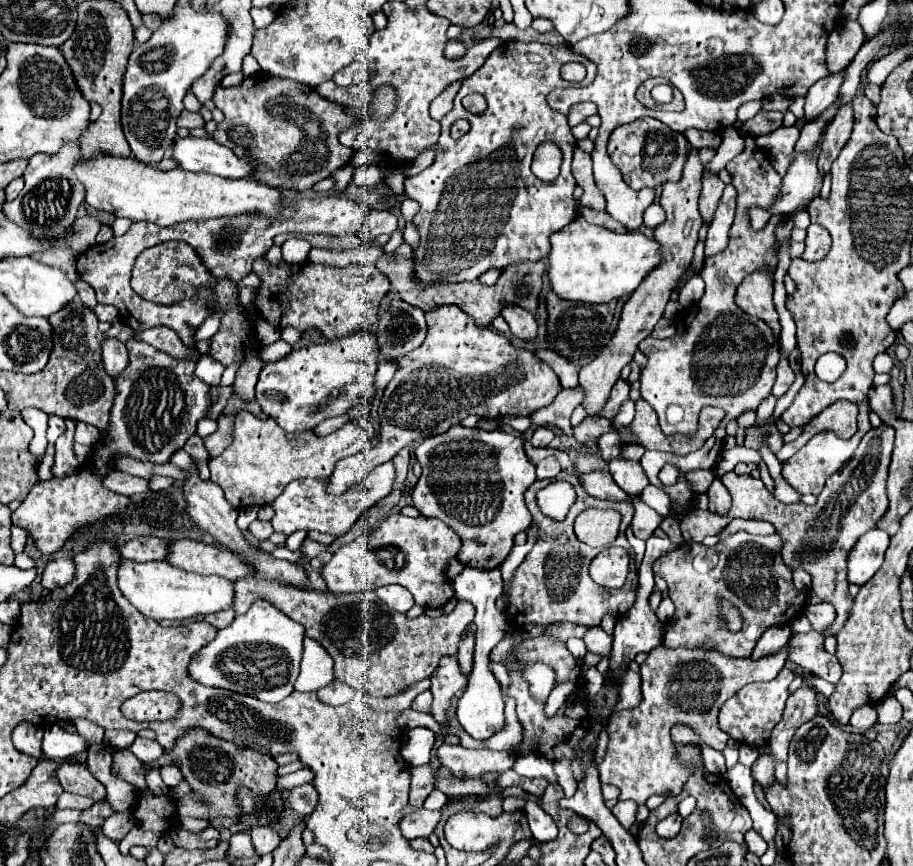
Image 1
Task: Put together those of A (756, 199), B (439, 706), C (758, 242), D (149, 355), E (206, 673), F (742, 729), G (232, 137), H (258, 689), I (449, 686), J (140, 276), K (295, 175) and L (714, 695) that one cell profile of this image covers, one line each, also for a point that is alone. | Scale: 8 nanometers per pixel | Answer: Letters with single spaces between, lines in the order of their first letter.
A C
B I
D
E H
F
G K
J
L

